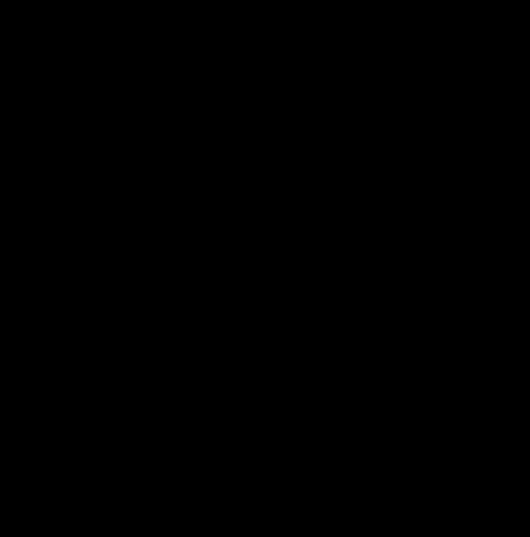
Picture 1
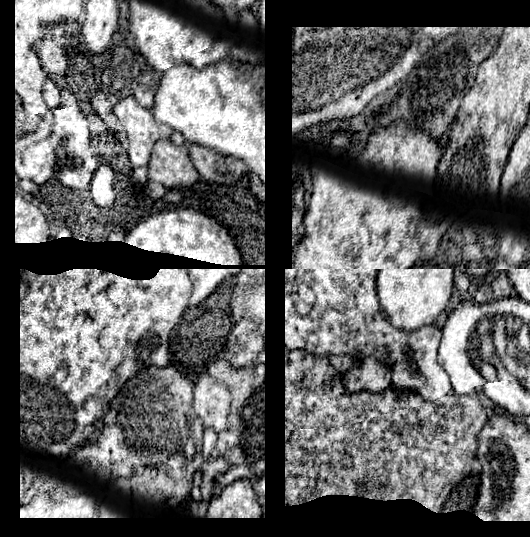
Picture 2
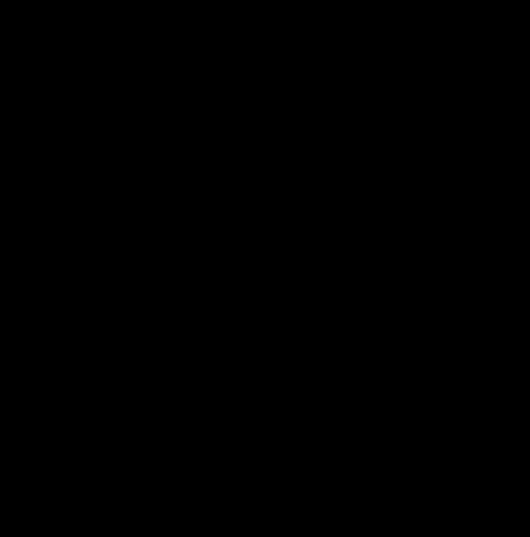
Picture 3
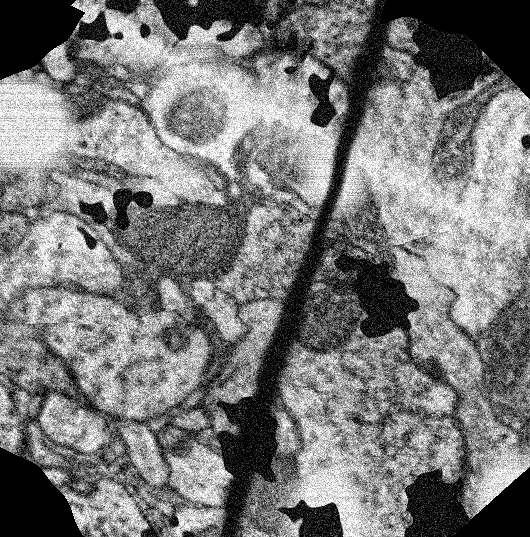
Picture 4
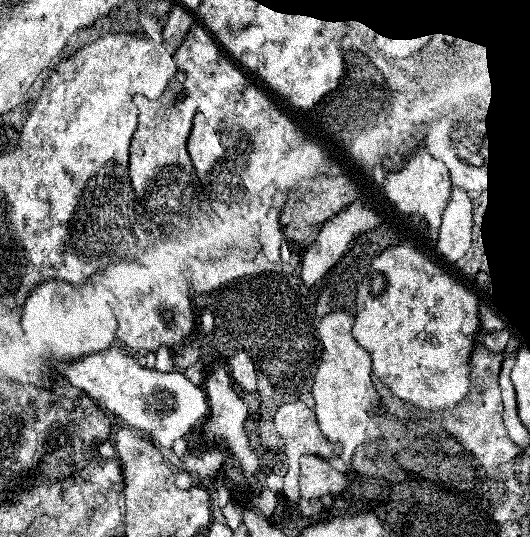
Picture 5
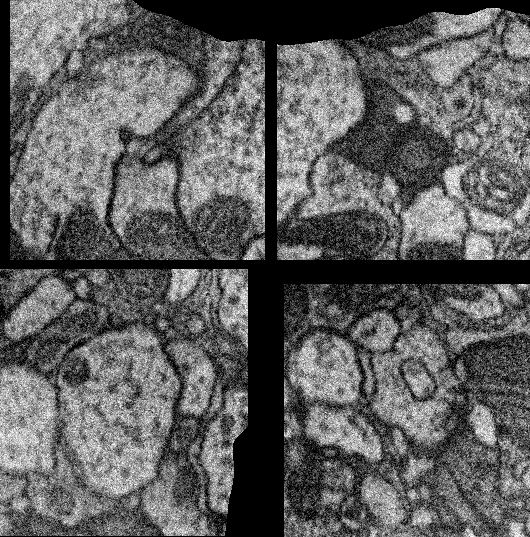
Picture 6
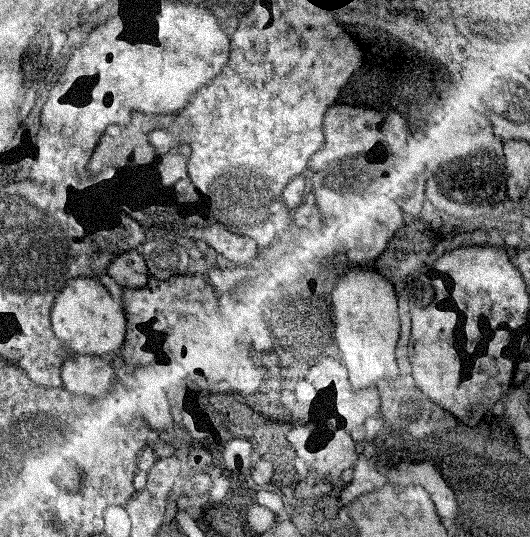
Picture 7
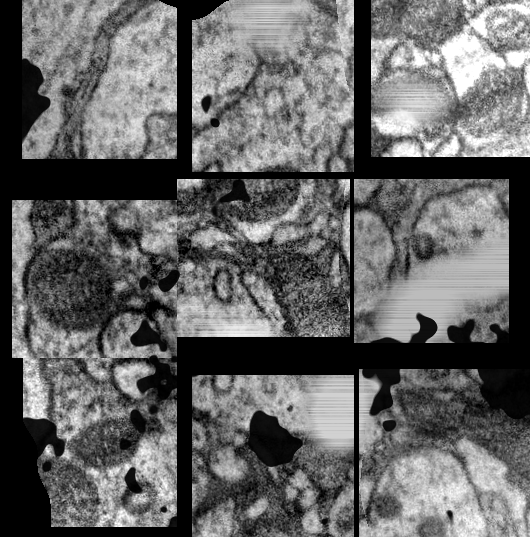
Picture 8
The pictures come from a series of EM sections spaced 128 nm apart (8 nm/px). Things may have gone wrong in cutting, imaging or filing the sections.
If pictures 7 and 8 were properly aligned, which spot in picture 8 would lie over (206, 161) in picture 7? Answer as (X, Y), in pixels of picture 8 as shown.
(244, 160)

